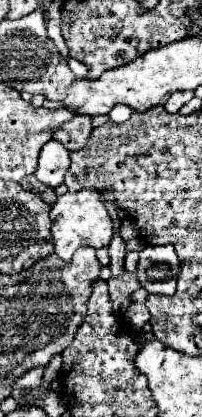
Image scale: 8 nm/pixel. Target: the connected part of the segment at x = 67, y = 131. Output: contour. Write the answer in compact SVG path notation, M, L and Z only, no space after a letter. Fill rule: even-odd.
M74 115L70 121L62 123L52 137L60 141L68 151L78 151L86 145L86 139L90 137L92 131L92 119L86 119L86 115Z

